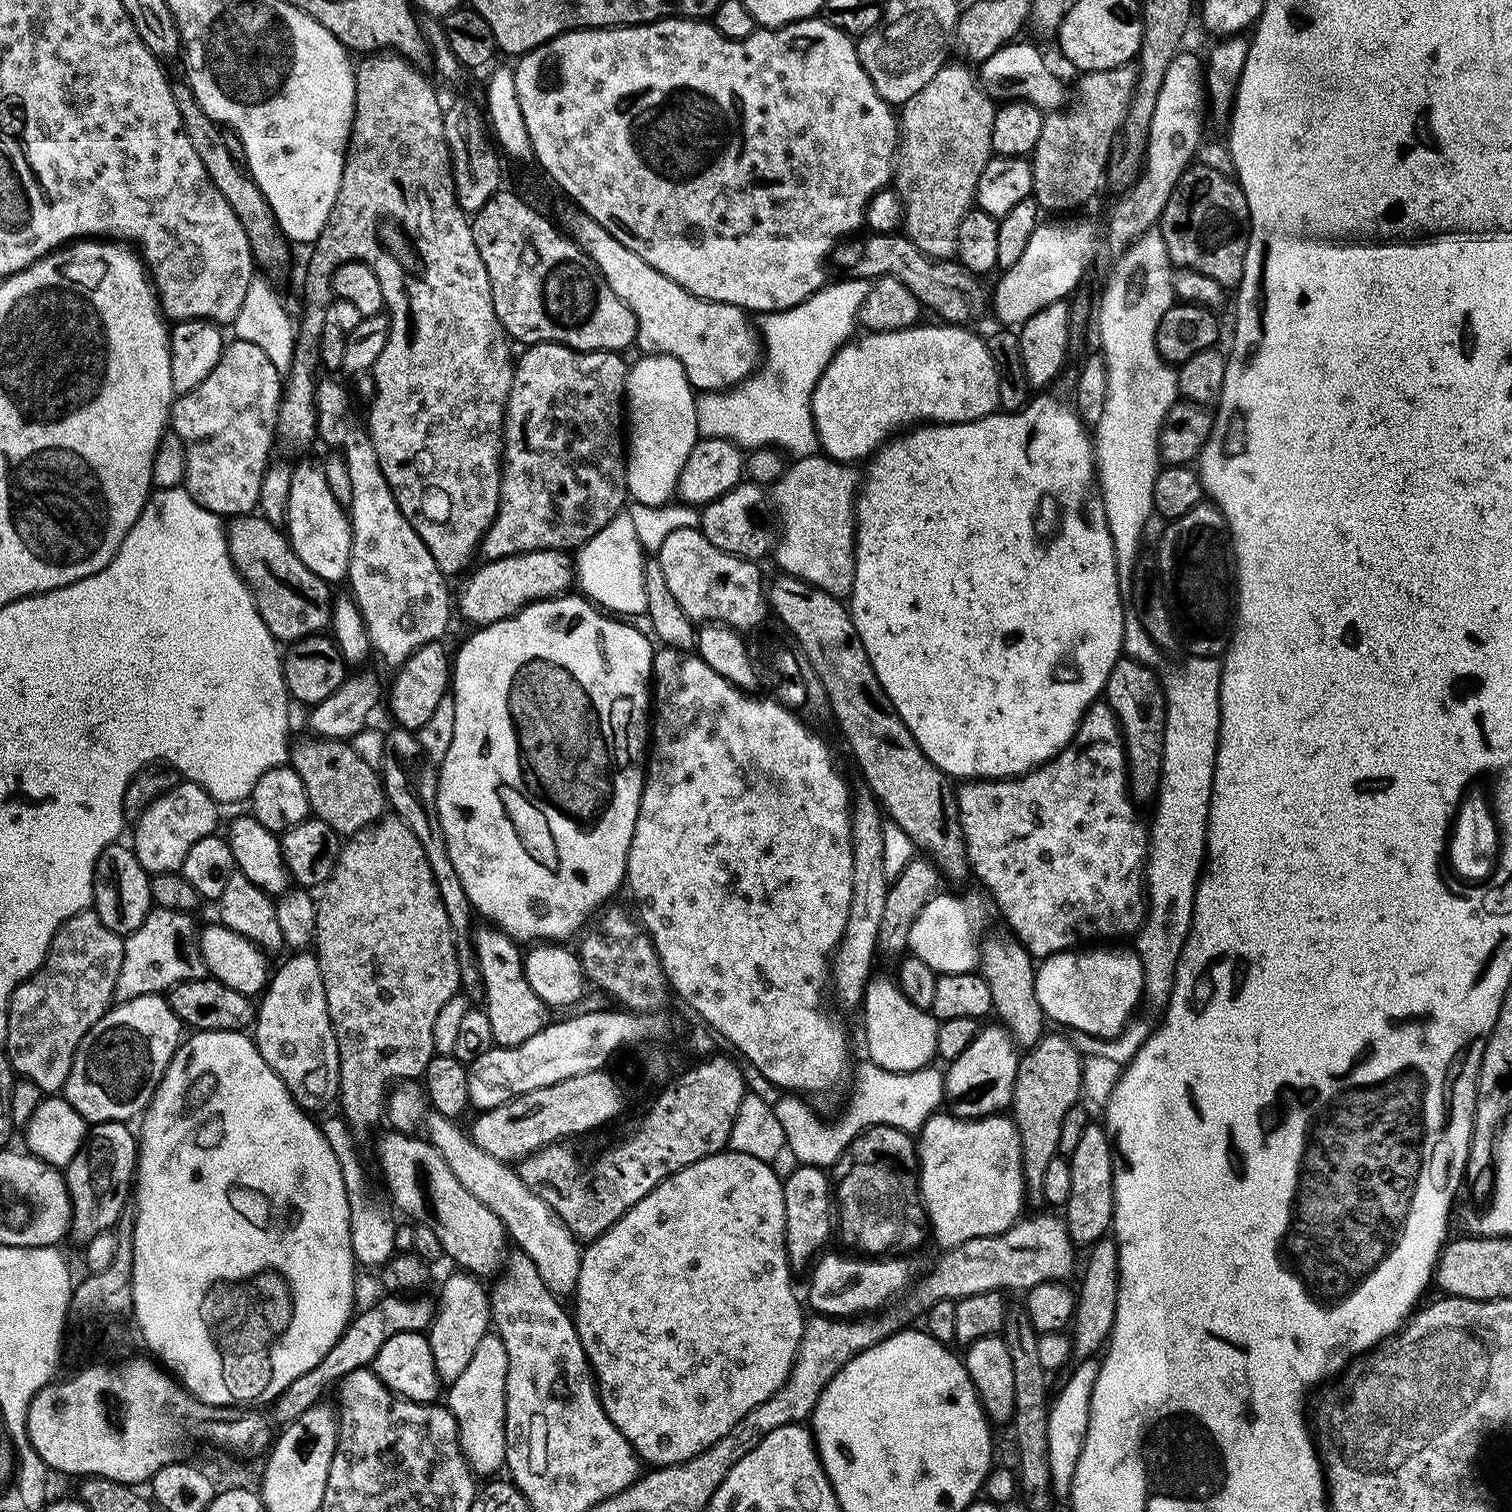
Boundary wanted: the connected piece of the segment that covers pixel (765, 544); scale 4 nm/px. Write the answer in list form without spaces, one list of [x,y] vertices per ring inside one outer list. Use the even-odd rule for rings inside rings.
[[[755,482],[735,484],[726,494],[703,505],[701,512],[704,513],[700,516],[698,531],[718,546],[718,550],[745,558],[757,558],[773,551],[774,516],[770,511],[769,493],[761,485]]]

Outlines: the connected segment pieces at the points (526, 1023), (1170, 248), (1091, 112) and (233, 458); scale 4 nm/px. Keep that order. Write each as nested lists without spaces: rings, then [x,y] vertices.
[[[486,924],[484,928],[476,928],[472,939],[478,978],[484,986],[486,996],[484,1011],[489,1016],[494,1041],[499,1047],[514,1048],[524,1043],[536,1031],[536,1024],[534,1024],[535,997],[530,994],[522,996],[518,991],[518,988],[522,990],[527,987],[525,978],[520,976],[520,969],[523,967],[522,952],[518,950],[517,941],[490,924]]]
[[[1199,162],[1193,163],[1182,174],[1176,183],[1176,189],[1170,194],[1164,212],[1161,214],[1158,227],[1166,242],[1168,258],[1177,269],[1192,269],[1208,275],[1223,286],[1241,275],[1246,262],[1248,249],[1248,232],[1252,229],[1250,210],[1246,202],[1246,194],[1240,189],[1239,183],[1231,175],[1219,173],[1216,169]]]
[[[1124,65],[1114,70],[1088,72],[1079,77],[1079,102],[1074,107],[1047,113],[1044,118],[1041,137],[1031,156],[1034,186],[1032,187],[1035,203],[1044,211],[1050,210],[1056,214],[1058,210],[1070,210],[1078,203],[1086,201],[1094,195],[1098,186],[1103,185],[1106,178],[1109,154],[1112,142],[1125,120],[1126,110],[1132,101],[1133,92],[1137,86],[1139,69],[1135,65]]]
[[[233,339],[214,370],[198,386],[172,402],[170,428],[186,446],[183,487],[206,510],[221,518],[247,516],[257,511],[263,476],[270,465],[272,443],[277,443],[282,374],[254,342]]]

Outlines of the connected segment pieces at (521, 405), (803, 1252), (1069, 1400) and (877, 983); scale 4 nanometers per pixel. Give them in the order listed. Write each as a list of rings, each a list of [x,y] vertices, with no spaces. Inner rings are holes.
[[[534,344],[523,349],[520,360],[515,361],[512,369],[512,385],[510,386],[510,394],[508,395],[508,410],[504,413],[504,462],[500,474],[500,505],[496,511],[494,522],[484,531],[484,541],[480,543],[478,552],[485,561],[494,561],[514,554],[522,554],[523,552],[537,552],[543,548],[554,548],[557,550],[576,550],[579,549],[590,538],[594,538],[594,534],[598,534],[598,530],[602,530],[607,526],[614,517],[621,515],[625,511],[624,503],[629,503],[628,483],[626,482],[626,389],[628,386],[628,370],[629,365],[624,364],[624,356],[619,352],[575,352],[573,348],[567,348],[561,344]]]
[[[804,1164],[794,1168],[789,1176],[783,1177],[786,1250],[789,1265],[799,1270],[804,1267],[807,1269],[817,1259],[818,1253],[825,1247],[823,1244],[827,1242],[828,1235],[834,1232],[834,1184],[825,1169]]]
[[[1089,1358],[1079,1361],[1075,1365],[1077,1368],[1073,1370],[1068,1376],[1068,1381],[1065,1382],[1061,1388],[1060,1393],[1055,1393],[1054,1399],[1051,1401],[1048,1409],[1048,1442],[1049,1442],[1049,1468],[1050,1478],[1052,1479],[1051,1491],[1058,1497],[1067,1497],[1072,1490],[1072,1483],[1074,1482],[1074,1470],[1078,1466],[1078,1458],[1080,1451],[1084,1445],[1086,1438],[1086,1430],[1088,1429],[1088,1415],[1090,1414],[1090,1398],[1094,1390],[1094,1382],[1098,1378],[1098,1370],[1100,1369],[1100,1360],[1096,1358]]]
[[[875,975],[871,977],[863,991],[864,1038],[869,1061],[886,1071],[904,1073],[927,1067],[936,1056],[936,1030],[916,1029],[916,1020],[922,1014],[901,991],[897,981]]]

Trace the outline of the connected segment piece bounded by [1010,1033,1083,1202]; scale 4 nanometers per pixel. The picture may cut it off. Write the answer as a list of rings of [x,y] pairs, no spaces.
[[[1050,1034],[1043,1035],[1021,1057],[1010,1105],[1022,1142],[1026,1196],[1029,1201],[1037,1202],[1043,1199],[1044,1180],[1058,1154],[1058,1139],[1066,1111],[1082,1094],[1082,1055],[1069,1037]]]

